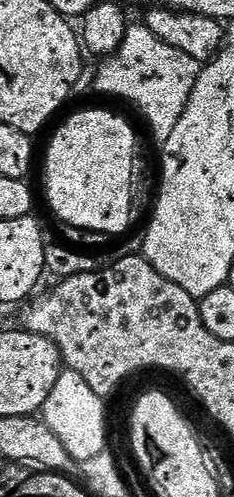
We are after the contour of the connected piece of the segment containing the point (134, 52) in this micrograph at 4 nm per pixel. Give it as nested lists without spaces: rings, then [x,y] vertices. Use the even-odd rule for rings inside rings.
[[[131,23],[124,34],[124,42],[113,56],[107,56],[97,65],[98,73],[95,76],[93,91],[102,96],[115,96],[118,100],[127,100],[135,104],[142,111],[144,119],[150,123],[154,136],[158,142],[165,142],[171,136],[172,130],[176,130],[176,122],[184,114],[184,106],[188,106],[188,98],[192,98],[192,86],[196,86],[196,78],[200,71],[200,65],[188,54],[176,50],[176,46],[168,46],[168,42],[160,42],[152,30],[146,28],[145,23]]]

